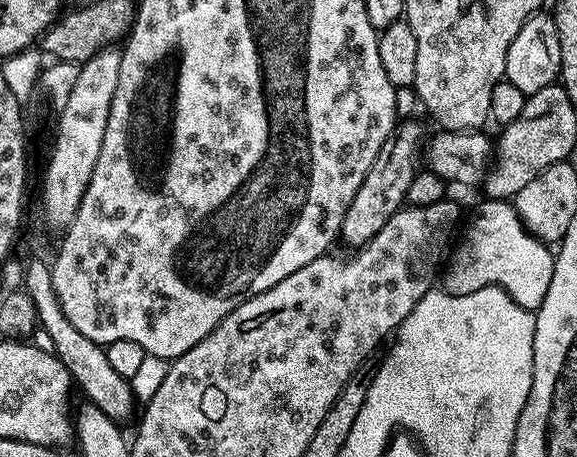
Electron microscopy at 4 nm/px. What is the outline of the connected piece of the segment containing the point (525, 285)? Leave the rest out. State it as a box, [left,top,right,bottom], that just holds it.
[441,198,555,313]

